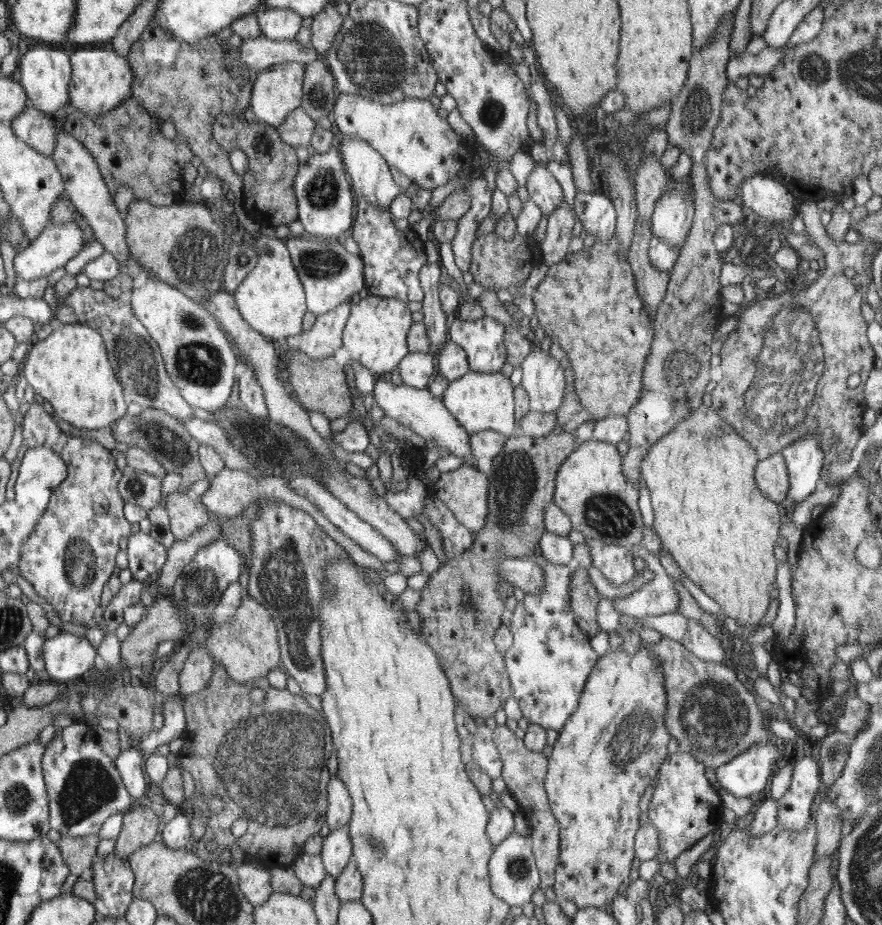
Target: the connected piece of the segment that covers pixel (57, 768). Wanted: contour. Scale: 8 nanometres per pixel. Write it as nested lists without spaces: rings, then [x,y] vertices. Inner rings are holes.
[[[74,720],[75,723],[72,726],[66,726],[66,728],[58,728],[56,730],[56,736],[52,738],[52,741],[48,743],[46,746],[46,754],[43,758],[43,779],[46,780],[47,785],[47,794],[50,798],[50,826],[51,829],[56,830],[62,836],[69,836],[72,838],[82,838],[89,834],[96,834],[98,830],[100,830],[100,826],[104,824],[104,820],[106,818],[110,818],[112,814],[118,814],[118,812],[128,812],[130,808],[133,808],[136,804],[134,797],[130,798],[131,793],[126,792],[126,788],[124,788],[124,781],[120,780],[119,770],[118,768],[114,768],[114,762],[112,762],[112,758],[107,756],[107,752],[102,752],[100,748],[98,748],[98,744],[96,744],[96,740],[94,740],[94,734],[92,734],[92,730],[86,726],[86,724],[78,724],[78,721]]]

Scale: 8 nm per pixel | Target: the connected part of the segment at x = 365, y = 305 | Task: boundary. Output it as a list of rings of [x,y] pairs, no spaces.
[[[369,295],[352,303],[351,314],[343,334],[343,347],[350,354],[351,360],[361,364],[375,376],[380,376],[380,372],[390,373],[408,354],[406,334],[413,324],[412,312],[406,303],[396,298]]]

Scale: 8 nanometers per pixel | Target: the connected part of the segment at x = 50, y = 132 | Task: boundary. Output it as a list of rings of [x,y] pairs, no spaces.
[[[28,103],[26,110],[13,118],[10,125],[22,142],[42,154],[53,156],[58,136],[54,122],[46,116],[46,113]]]

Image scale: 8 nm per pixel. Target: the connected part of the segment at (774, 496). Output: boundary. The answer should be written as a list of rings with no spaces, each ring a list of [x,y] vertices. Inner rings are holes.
[[[781,452],[769,455],[755,468],[755,481],[763,494],[777,504],[788,498],[790,488],[785,458]]]

